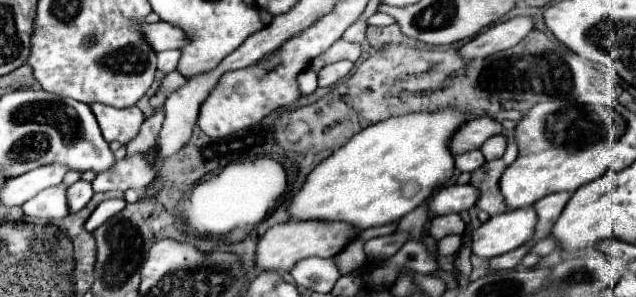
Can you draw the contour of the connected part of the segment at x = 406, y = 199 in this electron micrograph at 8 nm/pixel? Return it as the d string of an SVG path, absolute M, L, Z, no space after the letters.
M449 107L445 111L435 111L435 113L423 111L417 115L389 117L383 119L381 123L365 127L363 131L353 135L349 143L345 143L341 149L337 149L333 155L329 155L309 173L305 185L289 205L291 219L345 221L361 229L399 221L403 215L425 203L435 193L435 189L439 189L453 177L455 159L449 151L449 139L453 139L457 127L461 127L469 119L471 115L465 115L465 111L453 111Z

